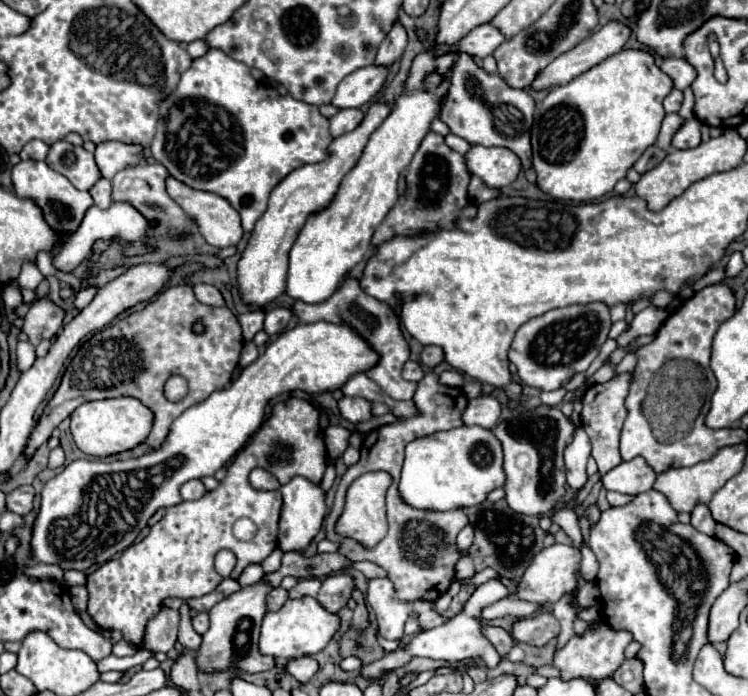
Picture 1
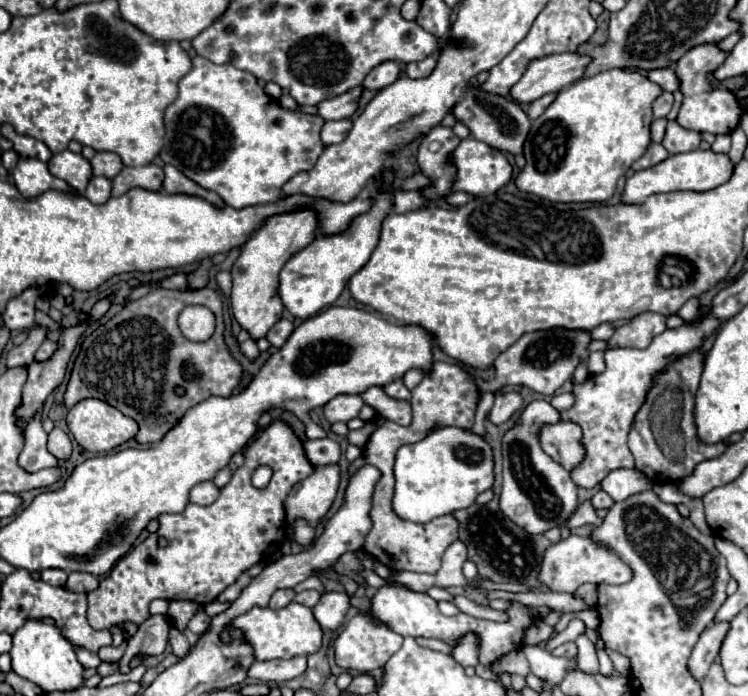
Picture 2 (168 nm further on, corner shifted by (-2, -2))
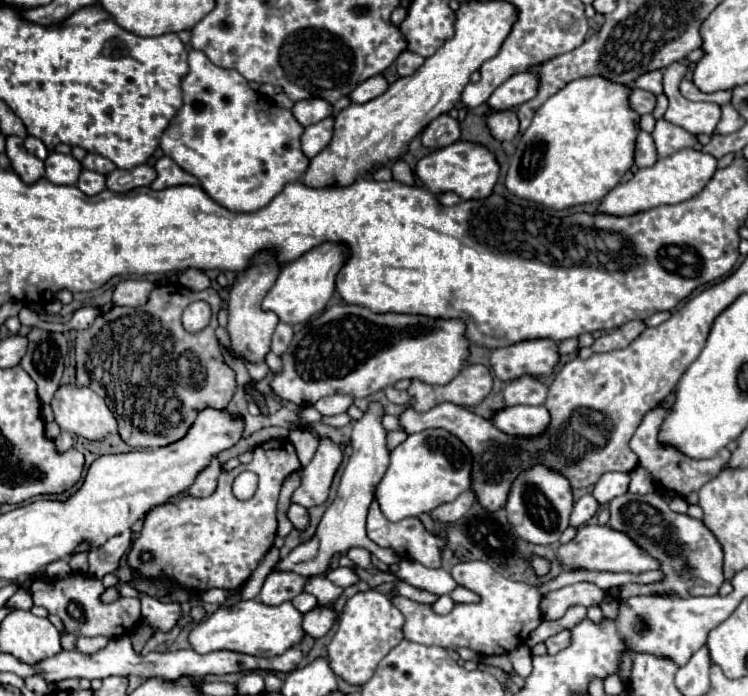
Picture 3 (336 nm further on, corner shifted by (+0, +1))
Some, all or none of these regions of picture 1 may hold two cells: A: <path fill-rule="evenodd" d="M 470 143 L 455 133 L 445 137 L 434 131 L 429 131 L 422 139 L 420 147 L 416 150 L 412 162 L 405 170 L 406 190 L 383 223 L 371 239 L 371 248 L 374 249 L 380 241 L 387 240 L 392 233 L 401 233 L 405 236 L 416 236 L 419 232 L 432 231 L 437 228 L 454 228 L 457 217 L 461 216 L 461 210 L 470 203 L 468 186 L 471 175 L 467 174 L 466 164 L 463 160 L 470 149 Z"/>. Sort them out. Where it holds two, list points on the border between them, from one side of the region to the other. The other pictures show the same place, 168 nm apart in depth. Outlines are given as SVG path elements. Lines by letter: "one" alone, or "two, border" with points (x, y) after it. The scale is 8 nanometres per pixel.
A: two, border (445, 137), (444, 141), (462, 155)

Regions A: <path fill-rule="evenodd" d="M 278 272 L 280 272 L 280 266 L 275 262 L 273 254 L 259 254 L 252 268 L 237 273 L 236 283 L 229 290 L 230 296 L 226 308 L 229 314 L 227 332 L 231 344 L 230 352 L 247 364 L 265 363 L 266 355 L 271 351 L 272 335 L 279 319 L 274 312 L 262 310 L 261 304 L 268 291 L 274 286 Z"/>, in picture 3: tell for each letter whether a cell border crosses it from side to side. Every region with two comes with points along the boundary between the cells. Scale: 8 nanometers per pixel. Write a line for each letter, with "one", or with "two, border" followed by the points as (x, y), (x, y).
A: one

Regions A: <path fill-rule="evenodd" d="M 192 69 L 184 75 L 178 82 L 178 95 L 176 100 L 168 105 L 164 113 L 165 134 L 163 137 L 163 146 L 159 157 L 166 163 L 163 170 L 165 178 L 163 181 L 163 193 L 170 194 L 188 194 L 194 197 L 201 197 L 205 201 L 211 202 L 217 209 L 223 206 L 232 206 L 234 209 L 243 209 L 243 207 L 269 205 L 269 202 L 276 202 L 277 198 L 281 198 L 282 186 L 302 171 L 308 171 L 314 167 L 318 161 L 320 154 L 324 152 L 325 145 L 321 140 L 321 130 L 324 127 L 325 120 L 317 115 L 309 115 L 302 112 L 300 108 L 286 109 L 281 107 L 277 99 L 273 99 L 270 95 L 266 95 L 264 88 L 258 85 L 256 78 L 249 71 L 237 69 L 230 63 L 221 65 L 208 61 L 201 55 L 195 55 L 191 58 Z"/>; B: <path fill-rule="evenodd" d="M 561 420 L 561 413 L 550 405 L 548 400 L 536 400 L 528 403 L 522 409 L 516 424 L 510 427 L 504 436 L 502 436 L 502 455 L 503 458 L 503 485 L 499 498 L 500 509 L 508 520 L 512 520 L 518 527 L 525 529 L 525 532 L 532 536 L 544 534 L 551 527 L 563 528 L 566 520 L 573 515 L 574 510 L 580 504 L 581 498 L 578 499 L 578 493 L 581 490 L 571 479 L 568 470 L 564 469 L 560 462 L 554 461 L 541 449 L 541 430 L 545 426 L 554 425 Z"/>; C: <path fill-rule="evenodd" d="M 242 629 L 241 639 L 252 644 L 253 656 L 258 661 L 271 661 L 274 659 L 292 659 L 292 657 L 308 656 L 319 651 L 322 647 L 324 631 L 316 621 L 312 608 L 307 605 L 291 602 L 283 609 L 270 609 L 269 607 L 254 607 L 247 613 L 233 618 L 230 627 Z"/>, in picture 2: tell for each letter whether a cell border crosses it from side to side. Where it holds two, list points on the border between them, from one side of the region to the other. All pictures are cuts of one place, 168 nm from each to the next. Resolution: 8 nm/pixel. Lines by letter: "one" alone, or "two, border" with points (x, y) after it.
A: two, border (166, 164), (175, 166), (185, 176), (201, 186), (213, 190), (225, 205)
B: one
C: one

